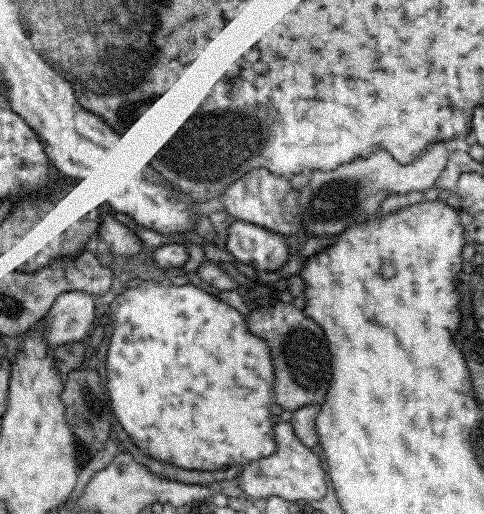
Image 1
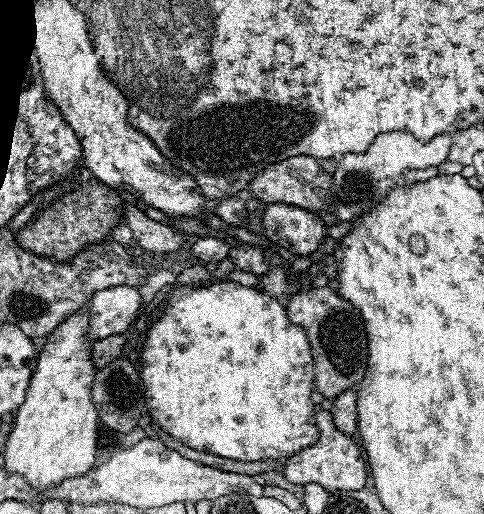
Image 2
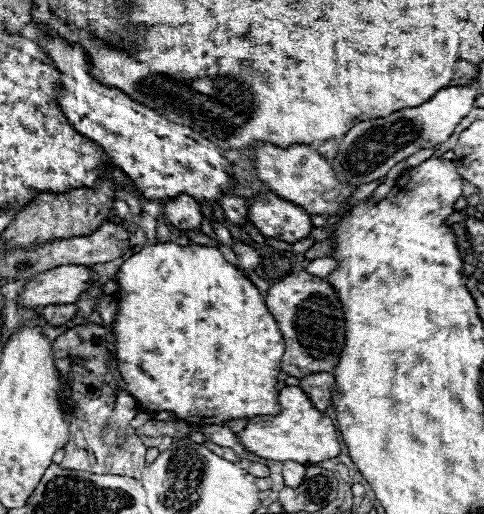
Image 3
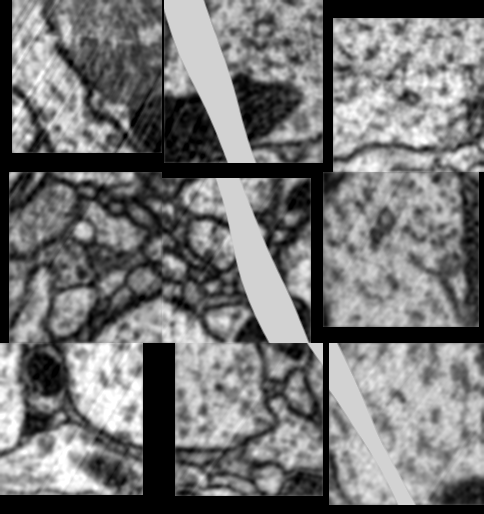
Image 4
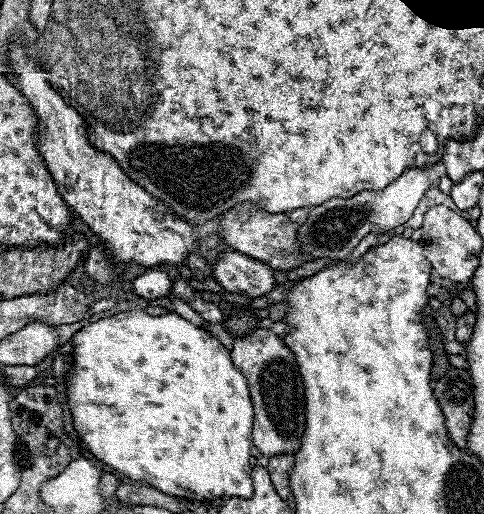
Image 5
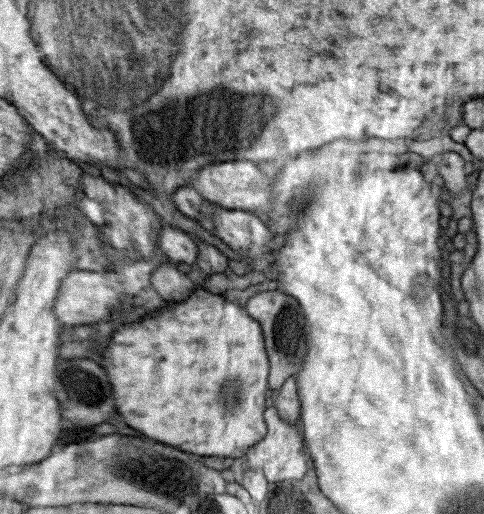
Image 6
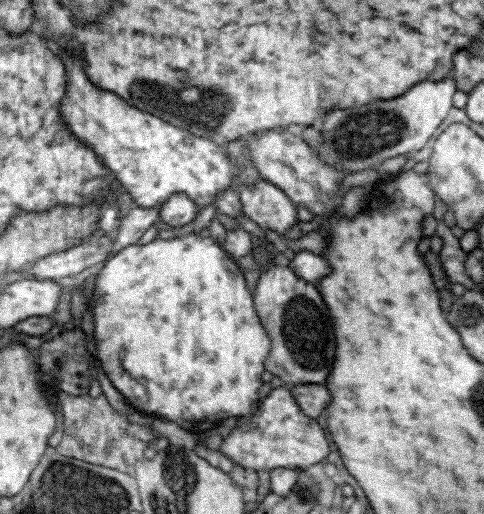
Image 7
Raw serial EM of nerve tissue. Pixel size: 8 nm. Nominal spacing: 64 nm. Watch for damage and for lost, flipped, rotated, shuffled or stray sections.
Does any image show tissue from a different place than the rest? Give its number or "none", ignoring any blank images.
none

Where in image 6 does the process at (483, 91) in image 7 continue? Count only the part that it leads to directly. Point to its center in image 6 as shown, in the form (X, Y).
(482, 142)

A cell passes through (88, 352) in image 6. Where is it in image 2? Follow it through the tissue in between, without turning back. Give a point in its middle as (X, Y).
(107, 351)

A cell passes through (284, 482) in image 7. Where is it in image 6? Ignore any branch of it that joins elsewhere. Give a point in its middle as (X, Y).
(255, 482)

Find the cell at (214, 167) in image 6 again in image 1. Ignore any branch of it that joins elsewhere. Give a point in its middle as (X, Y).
(259, 198)

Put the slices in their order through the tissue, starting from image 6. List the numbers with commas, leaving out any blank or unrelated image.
6, 4, 2, 1, 5, 3, 7

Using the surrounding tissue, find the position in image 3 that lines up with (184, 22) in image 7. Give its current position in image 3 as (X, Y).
(199, 10)

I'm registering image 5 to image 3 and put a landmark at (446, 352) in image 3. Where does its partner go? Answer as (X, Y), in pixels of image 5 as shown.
(412, 462)

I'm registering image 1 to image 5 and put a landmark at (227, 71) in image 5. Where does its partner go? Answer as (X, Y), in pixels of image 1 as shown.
(216, 20)

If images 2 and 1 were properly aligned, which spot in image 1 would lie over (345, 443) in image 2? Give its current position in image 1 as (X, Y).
(304, 450)

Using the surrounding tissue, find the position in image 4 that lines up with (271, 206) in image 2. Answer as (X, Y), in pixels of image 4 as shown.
(200, 219)

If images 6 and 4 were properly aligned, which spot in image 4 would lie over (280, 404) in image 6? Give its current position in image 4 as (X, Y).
(288, 394)

